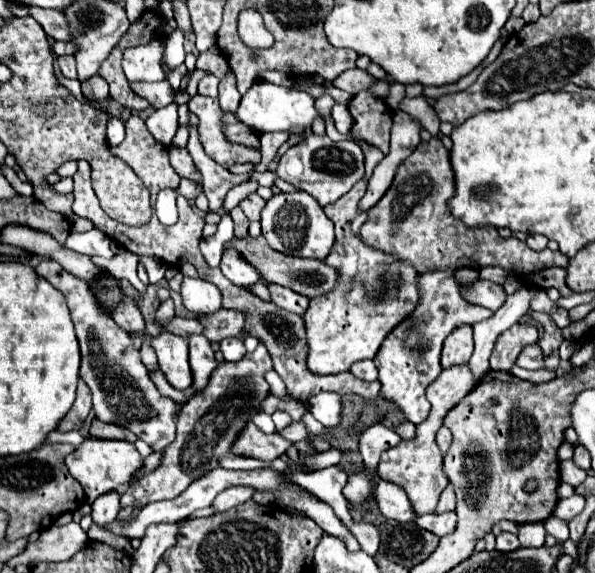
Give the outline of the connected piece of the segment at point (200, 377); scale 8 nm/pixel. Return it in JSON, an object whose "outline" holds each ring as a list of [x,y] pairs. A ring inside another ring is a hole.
{"outline":[[[190,334],[188,344],[190,344],[190,368],[194,374],[194,384],[192,384],[194,390],[192,392],[198,392],[198,390],[202,390],[202,386],[206,386],[206,380],[210,378],[212,370],[218,364],[214,360],[214,350],[206,336]]]}

